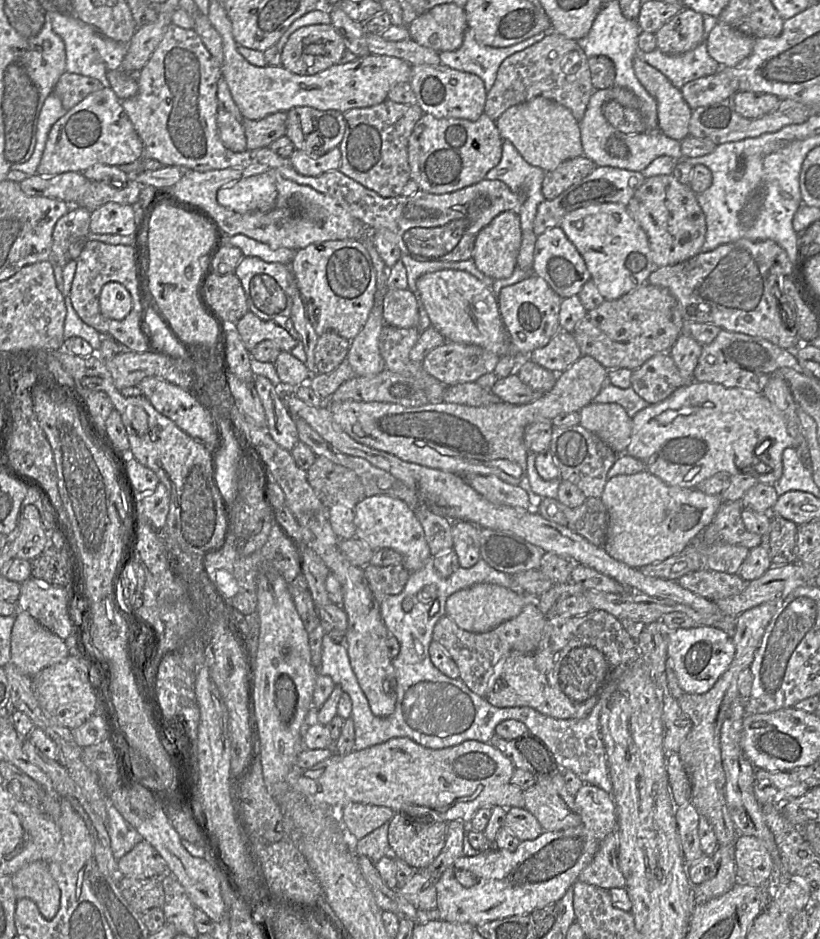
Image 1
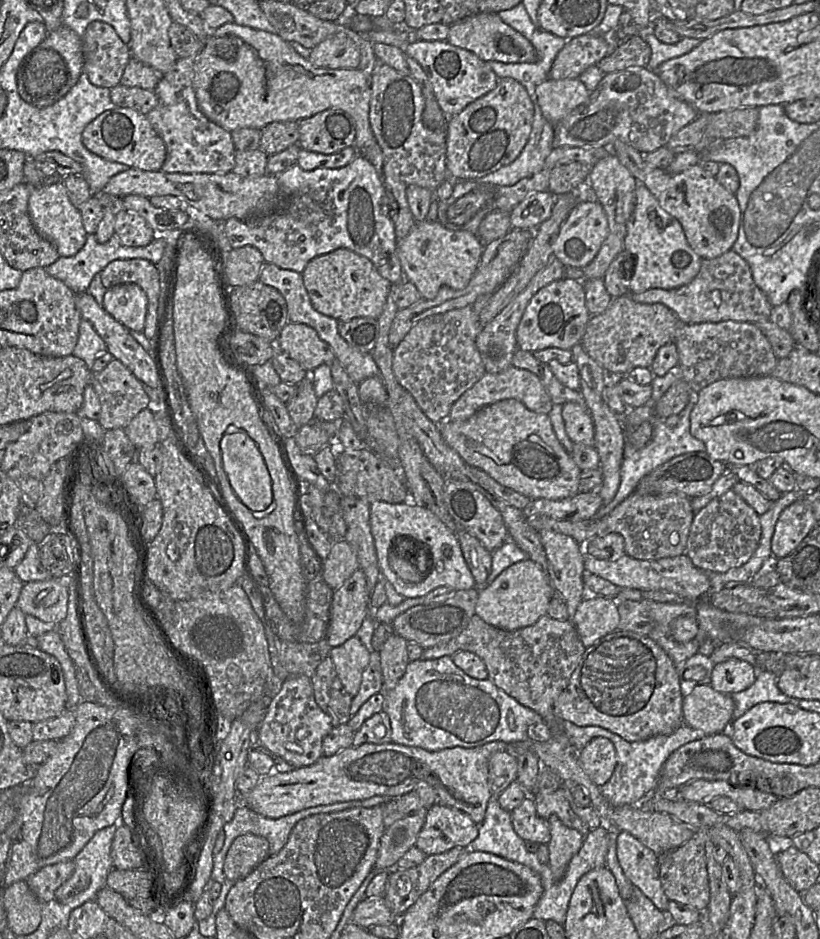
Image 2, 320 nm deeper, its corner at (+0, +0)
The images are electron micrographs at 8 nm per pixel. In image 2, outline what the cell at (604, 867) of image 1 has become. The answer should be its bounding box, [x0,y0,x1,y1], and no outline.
[616,831,669,912]

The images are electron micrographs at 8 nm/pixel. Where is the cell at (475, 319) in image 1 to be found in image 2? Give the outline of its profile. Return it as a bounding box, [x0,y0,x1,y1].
[397,220,483,300]

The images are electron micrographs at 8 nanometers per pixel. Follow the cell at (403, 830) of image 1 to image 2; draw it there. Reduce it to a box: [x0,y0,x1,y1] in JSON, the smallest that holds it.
[415,804,478,856]

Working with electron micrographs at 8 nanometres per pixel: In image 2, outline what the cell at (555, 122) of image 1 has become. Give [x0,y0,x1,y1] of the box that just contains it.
[535,78,590,125]

